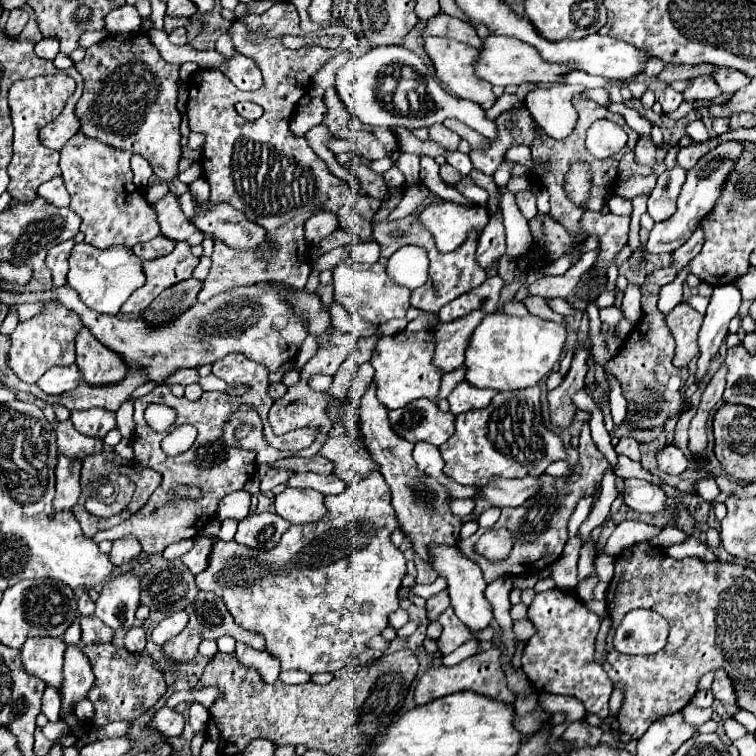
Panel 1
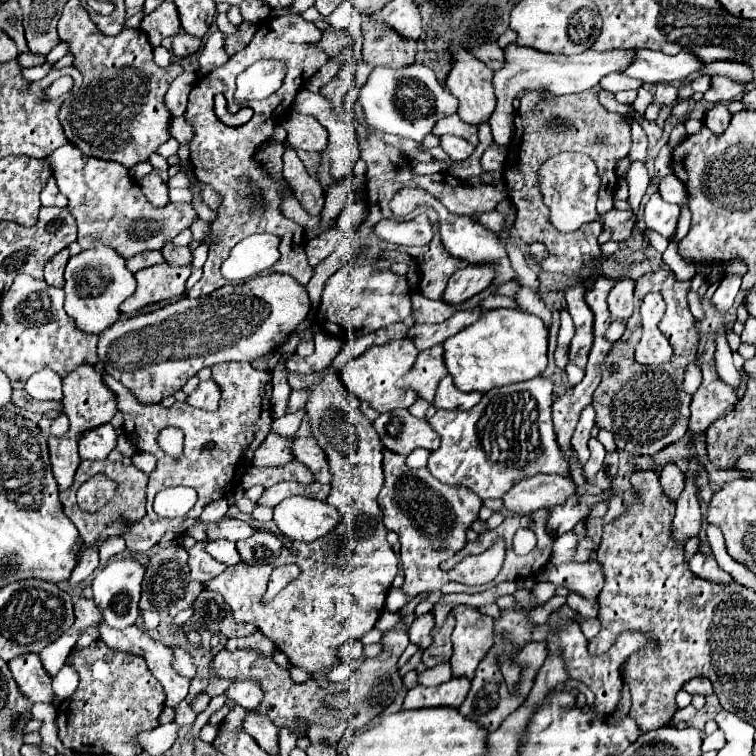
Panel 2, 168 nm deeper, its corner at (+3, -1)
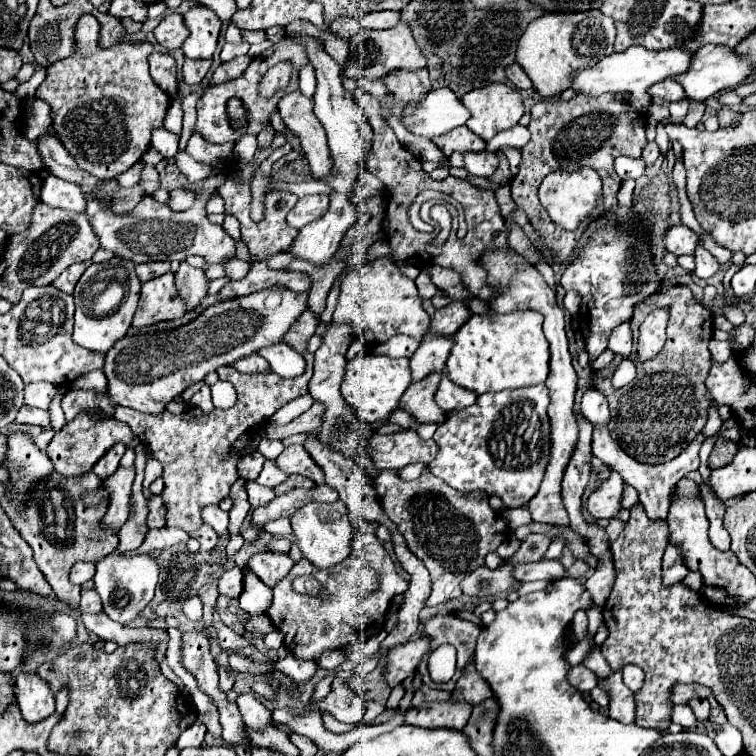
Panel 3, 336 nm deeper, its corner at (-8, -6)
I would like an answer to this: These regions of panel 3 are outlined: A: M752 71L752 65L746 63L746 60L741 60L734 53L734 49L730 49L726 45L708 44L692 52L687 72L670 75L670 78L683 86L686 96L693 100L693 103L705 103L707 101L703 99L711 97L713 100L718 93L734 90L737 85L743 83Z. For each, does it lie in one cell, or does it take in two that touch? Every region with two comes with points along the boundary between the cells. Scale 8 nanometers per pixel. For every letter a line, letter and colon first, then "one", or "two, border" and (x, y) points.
A: one

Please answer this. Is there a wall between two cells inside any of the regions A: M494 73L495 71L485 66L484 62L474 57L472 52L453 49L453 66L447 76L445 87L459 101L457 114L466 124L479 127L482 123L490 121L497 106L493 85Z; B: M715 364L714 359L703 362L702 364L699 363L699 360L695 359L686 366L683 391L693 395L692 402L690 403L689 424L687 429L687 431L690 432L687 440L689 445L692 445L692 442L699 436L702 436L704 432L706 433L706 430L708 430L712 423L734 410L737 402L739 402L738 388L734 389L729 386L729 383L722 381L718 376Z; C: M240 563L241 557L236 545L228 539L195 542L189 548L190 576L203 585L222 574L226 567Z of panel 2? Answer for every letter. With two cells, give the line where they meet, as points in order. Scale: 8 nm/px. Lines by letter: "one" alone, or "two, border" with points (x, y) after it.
A: one
B: two, border (701, 364), (702, 380), (698, 389), (692, 394)
C: two, border (207, 541), (204, 548), (215, 559), (221, 561), (226, 566)

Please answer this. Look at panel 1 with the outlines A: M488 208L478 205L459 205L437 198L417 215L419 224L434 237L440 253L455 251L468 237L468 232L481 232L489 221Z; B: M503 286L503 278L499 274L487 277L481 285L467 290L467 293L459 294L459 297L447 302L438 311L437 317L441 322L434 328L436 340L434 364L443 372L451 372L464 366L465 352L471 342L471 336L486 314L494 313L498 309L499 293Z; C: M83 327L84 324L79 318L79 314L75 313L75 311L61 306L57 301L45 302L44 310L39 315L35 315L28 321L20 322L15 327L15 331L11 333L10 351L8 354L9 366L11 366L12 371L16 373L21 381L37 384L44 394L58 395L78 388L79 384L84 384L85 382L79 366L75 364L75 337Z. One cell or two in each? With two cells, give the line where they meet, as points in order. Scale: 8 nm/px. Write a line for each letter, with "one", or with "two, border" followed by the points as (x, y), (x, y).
A: one
B: two, border (486, 313), (482, 309), (475, 309), (452, 320), (441, 322)
C: two, border (74, 364), (51, 366), (36, 383)

